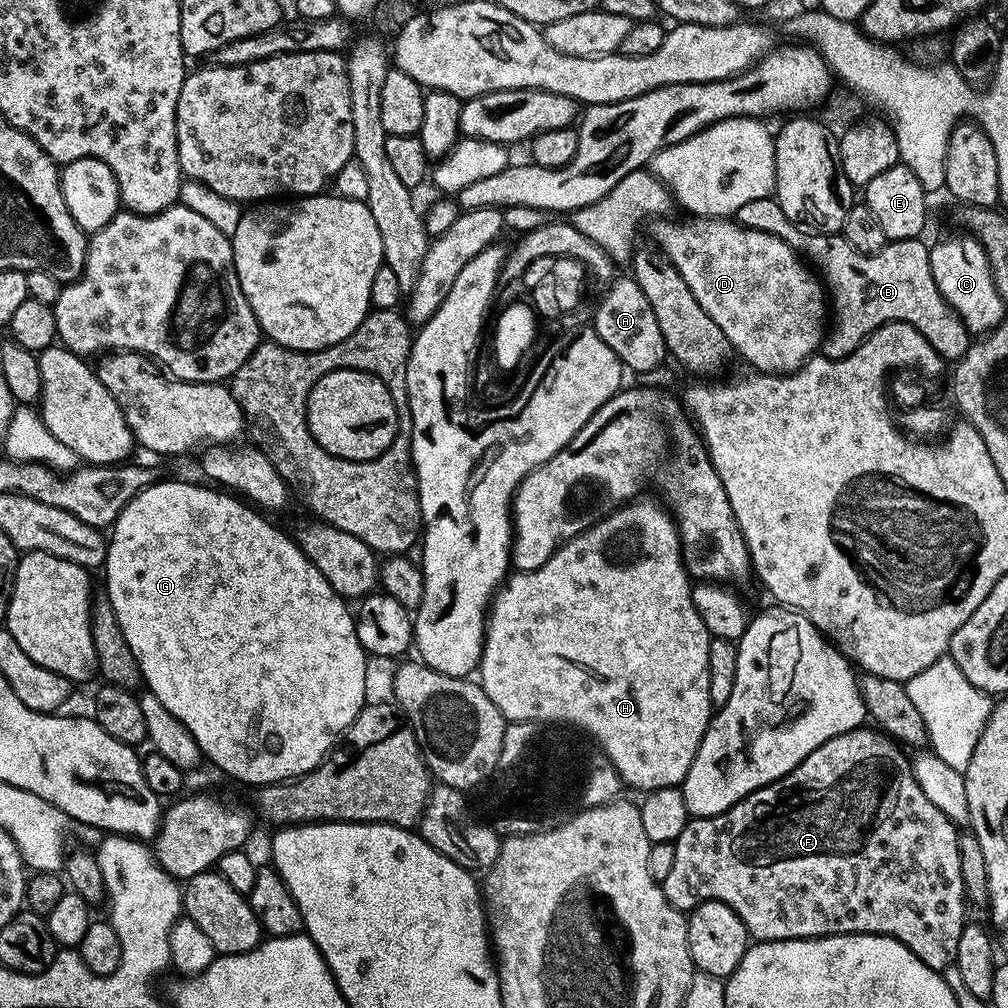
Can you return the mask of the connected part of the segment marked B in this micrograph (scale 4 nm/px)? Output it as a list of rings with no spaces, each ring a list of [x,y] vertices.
[[[772,196],[746,202],[746,206],[736,211],[734,220],[747,228],[777,236],[801,257],[820,267],[818,272],[826,285],[831,307],[836,307],[836,328],[827,329],[822,343],[823,355],[831,360],[846,358],[858,350],[860,343],[871,336],[874,329],[892,320],[914,326],[914,330],[918,330],[918,334],[922,334],[922,338],[926,338],[926,342],[938,350],[945,362],[962,359],[974,343],[973,333],[961,322],[959,314],[950,307],[946,298],[942,298],[934,282],[929,245],[923,244],[923,239],[893,240],[882,251],[868,256],[850,246],[839,235],[805,230],[783,213],[782,207]]]

